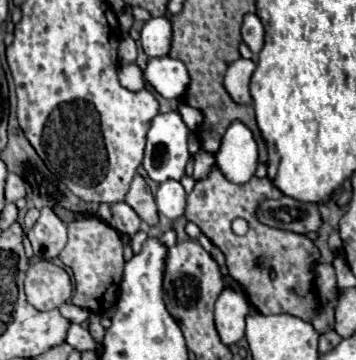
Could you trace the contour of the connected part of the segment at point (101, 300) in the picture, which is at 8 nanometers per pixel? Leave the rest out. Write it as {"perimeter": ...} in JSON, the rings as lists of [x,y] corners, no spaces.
{"perimeter":[[[86,216],[82,220],[74,220],[68,224],[68,242],[58,258],[64,262],[64,266],[72,268],[74,272],[76,280],[76,294],[72,296],[74,306],[86,308],[88,312],[96,312],[102,316],[118,302],[122,268],[124,268],[122,250],[124,244],[118,232],[106,222],[98,220],[96,216]]]}

